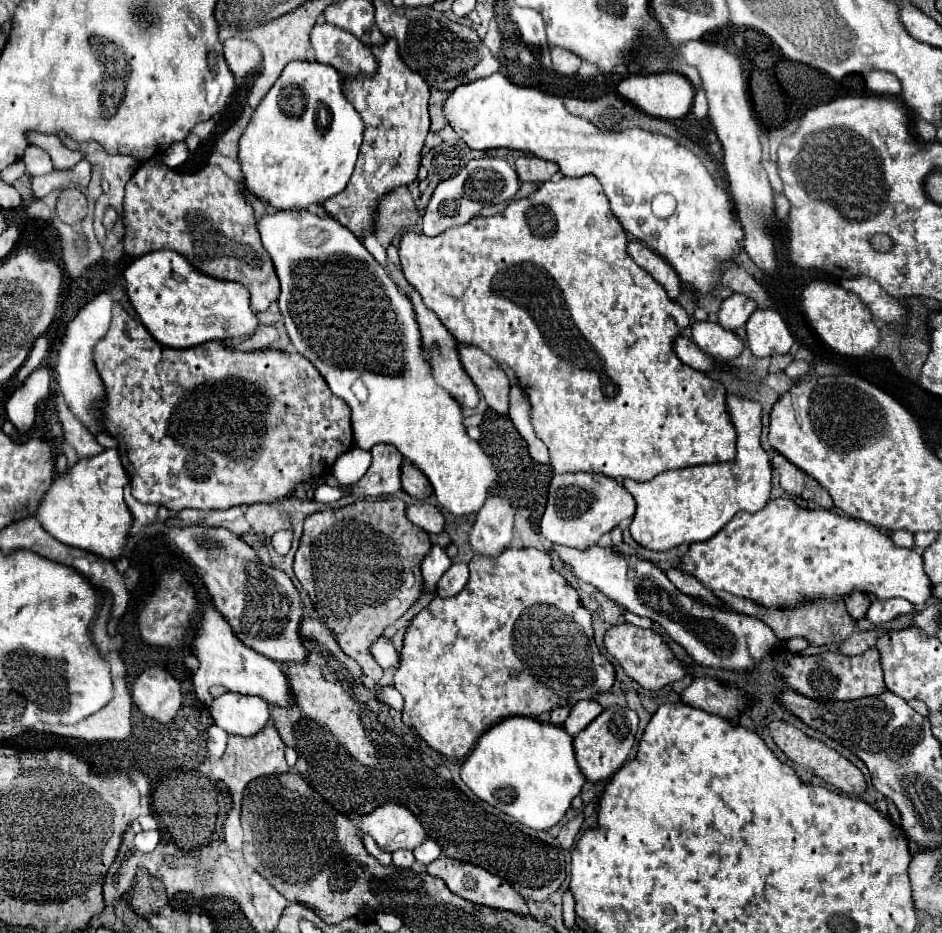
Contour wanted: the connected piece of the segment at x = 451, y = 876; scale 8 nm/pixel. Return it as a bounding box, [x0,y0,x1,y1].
[425,856,529,916]

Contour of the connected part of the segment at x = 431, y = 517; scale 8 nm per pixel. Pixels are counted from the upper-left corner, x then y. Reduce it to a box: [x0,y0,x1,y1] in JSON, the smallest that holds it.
[407,502,445,534]

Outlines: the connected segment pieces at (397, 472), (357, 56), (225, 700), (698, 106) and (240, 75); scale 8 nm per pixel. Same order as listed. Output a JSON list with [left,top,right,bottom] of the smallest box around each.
[[351,444,403,496],[311,24,377,76],[211,692,271,736],[693,86,707,118],[223,38,263,80]]

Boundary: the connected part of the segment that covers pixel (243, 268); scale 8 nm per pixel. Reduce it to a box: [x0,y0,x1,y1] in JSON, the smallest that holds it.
[125,160,279,312]

